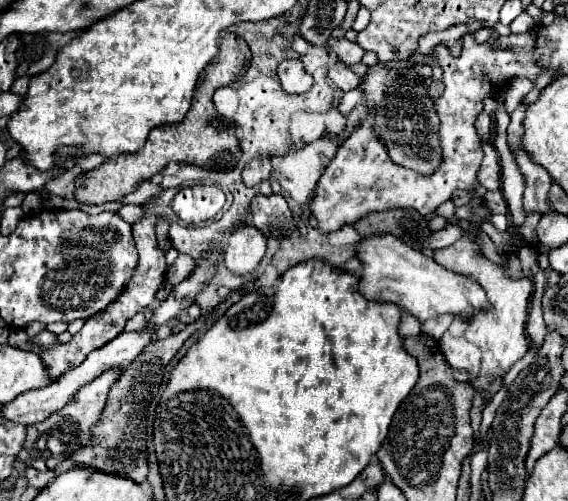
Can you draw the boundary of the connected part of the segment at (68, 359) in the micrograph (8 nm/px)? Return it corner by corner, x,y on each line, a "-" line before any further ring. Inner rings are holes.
179,187
167,189
167,191
163,191
163,193
159,195
159,201
155,199
155,201
143,205
145,217
143,217
139,223
133,225
133,239
135,239
137,251
139,251
139,267
135,269
135,275
133,275
133,279
129,281
129,285
123,289
123,293
121,293
105,311
101,311
101,313
97,313
95,317
87,319
85,325
83,325
83,329
81,329
77,335
73,335
69,343
57,343
55,347
43,349
43,351
39,353
39,355
43,357
43,361
47,361
47,369
51,369
51,377
59,379
67,369
73,369
73,367
81,365
81,363
87,359
87,355
89,355
91,351
103,347
105,343
109,343
111,339
115,339
119,333
123,333
125,323
127,323
139,309
143,309
143,307
147,307
151,301
155,301
155,293
157,293
157,289
161,287
161,283
165,281
165,271
167,271
167,267
165,267
165,253
163,253
163,251
159,249
159,245
157,245
155,223
157,223
157,217
159,217
159,215
165,215
167,221
177,221
175,213
163,211
163,199
173,197
177,191
179,191

